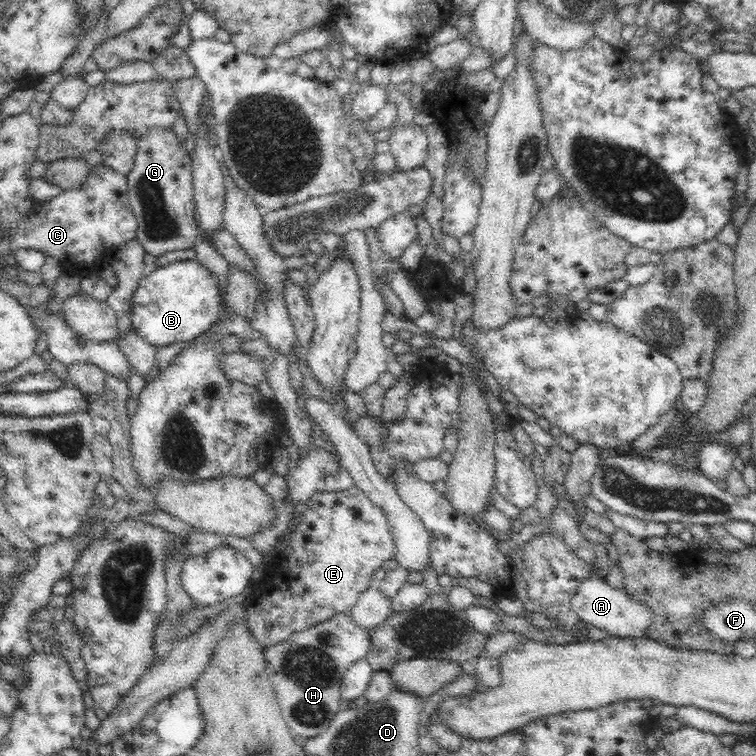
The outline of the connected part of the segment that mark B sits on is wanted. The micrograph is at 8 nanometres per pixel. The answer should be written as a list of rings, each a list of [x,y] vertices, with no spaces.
[[[197,260],[176,261],[155,270],[138,281],[129,306],[133,333],[155,349],[175,343],[188,343],[211,328],[221,309],[216,281]]]

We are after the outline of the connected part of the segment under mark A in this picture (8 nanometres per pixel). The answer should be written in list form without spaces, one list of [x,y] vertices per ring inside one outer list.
[[[592,572],[571,594],[570,604],[578,618],[591,627],[606,631],[610,637],[645,637],[651,622],[651,610],[641,602],[634,602],[623,589],[617,589],[607,583],[605,578]]]

